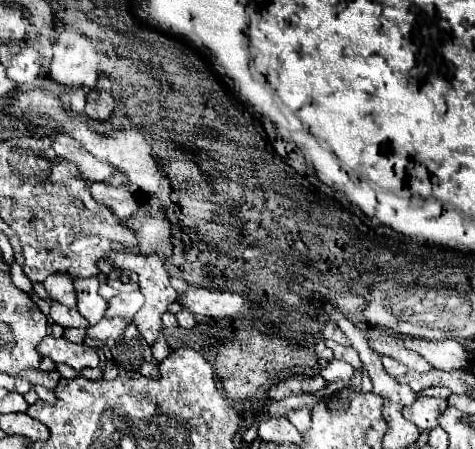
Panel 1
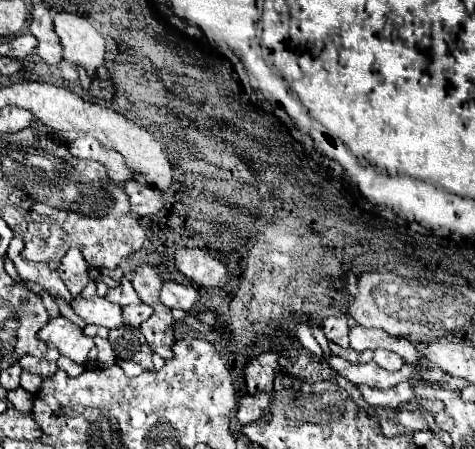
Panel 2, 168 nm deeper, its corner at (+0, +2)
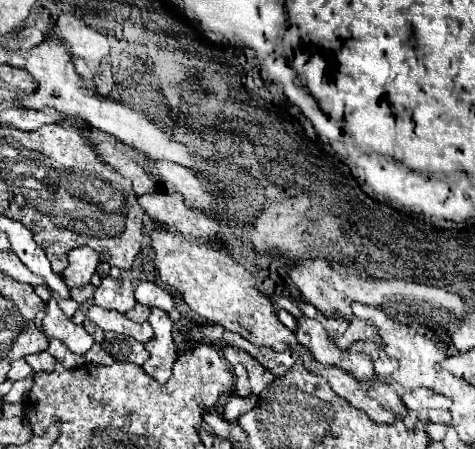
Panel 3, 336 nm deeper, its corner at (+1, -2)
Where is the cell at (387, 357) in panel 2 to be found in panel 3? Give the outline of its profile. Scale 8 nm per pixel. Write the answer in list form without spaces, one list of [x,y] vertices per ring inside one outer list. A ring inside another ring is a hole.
[[[380,350],[380,356],[374,360],[374,372],[376,376],[388,376],[398,368],[398,363],[393,358],[388,358],[384,350]]]

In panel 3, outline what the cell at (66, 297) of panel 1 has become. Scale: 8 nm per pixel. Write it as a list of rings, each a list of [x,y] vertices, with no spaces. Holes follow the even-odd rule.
[[[74,248],[70,254],[68,254],[68,260],[70,260],[70,266],[64,270],[64,282],[70,286],[70,288],[82,288],[86,284],[90,284],[90,278],[92,274],[96,272],[98,264],[100,264],[100,258],[96,252],[92,252],[92,248]]]

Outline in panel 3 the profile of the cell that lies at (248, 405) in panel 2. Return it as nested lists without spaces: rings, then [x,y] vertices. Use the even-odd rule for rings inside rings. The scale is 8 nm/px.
[[[232,394],[226,402],[224,402],[224,418],[230,420],[230,422],[236,422],[240,414],[252,410],[258,402],[258,396],[246,396],[246,398],[240,398],[236,394]]]

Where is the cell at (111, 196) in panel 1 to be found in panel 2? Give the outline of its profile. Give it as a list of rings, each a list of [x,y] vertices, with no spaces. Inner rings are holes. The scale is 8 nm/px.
[[[129,180],[121,186],[129,196],[133,216],[151,216],[165,206],[163,196],[155,188],[145,188],[145,184],[139,184],[137,180]]]

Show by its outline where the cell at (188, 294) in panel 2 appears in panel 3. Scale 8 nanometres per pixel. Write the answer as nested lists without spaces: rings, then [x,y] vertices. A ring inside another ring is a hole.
[[[138,282],[134,296],[140,304],[146,304],[150,308],[160,308],[164,312],[174,308],[174,298],[170,292],[166,292],[164,288],[156,286],[154,282]]]

